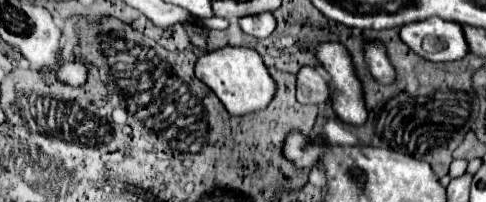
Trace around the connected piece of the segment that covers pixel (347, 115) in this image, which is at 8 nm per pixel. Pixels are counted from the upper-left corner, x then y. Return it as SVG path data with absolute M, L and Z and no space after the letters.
M322 44L316 54L324 70L330 74L328 84L334 90L334 112L348 124L364 124L368 112L362 98L362 84L354 74L352 58L346 48L342 44Z

